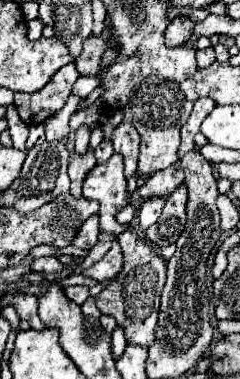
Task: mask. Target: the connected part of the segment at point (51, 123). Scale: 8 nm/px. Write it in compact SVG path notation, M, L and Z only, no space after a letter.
M70 96L66 106L62 110L58 110L52 118L48 118L44 122L44 132L46 132L46 140L54 142L54 140L62 140L70 134L70 126L68 126L68 118L72 112L76 112L76 104L80 102L80 98Z

